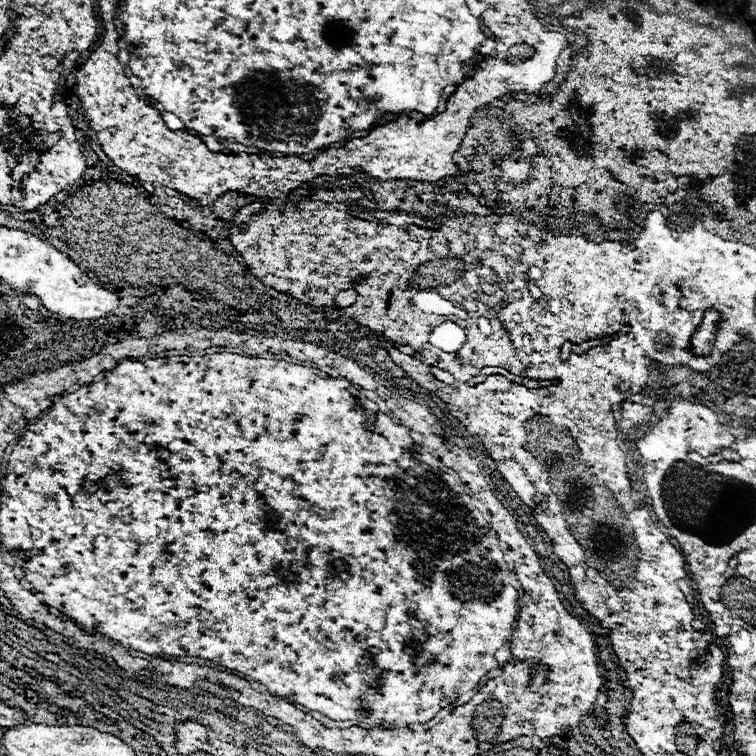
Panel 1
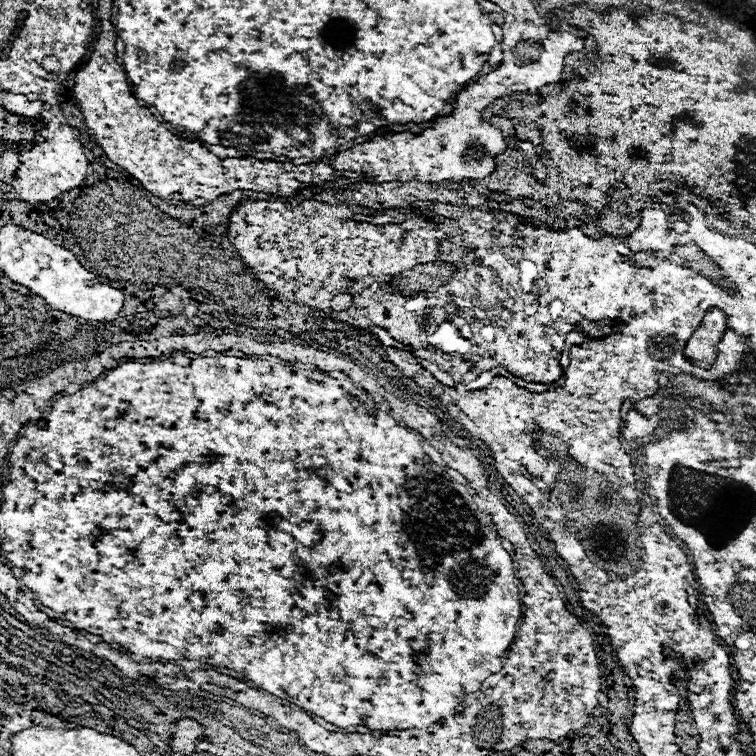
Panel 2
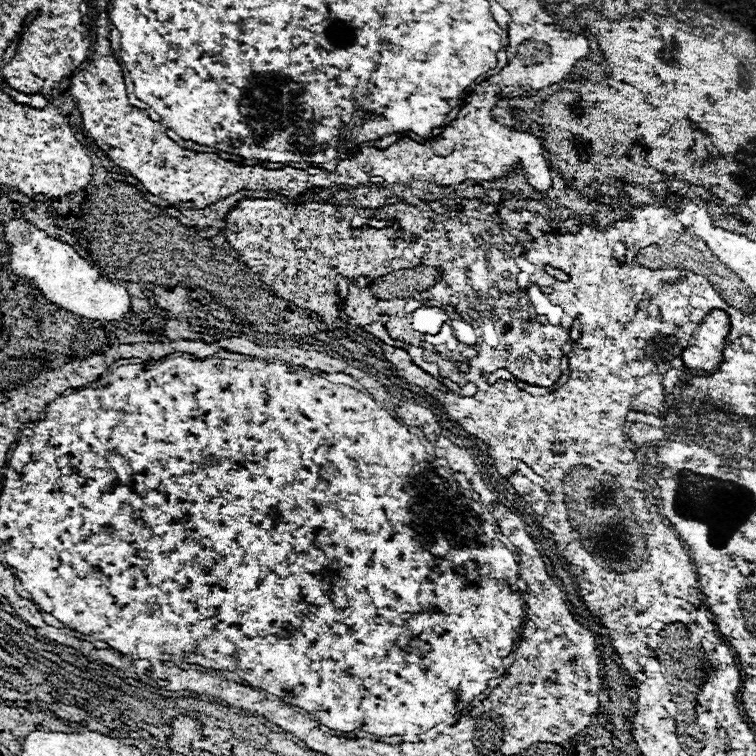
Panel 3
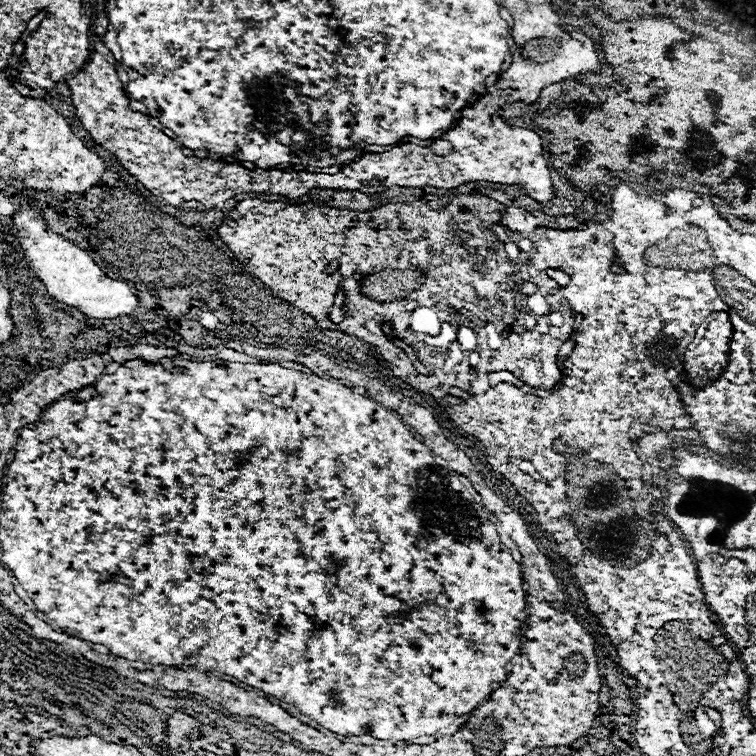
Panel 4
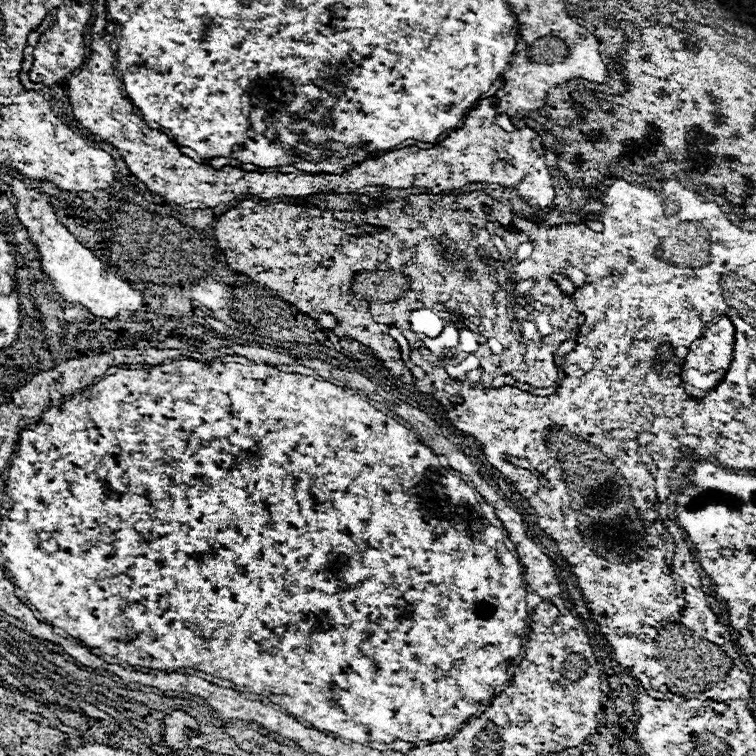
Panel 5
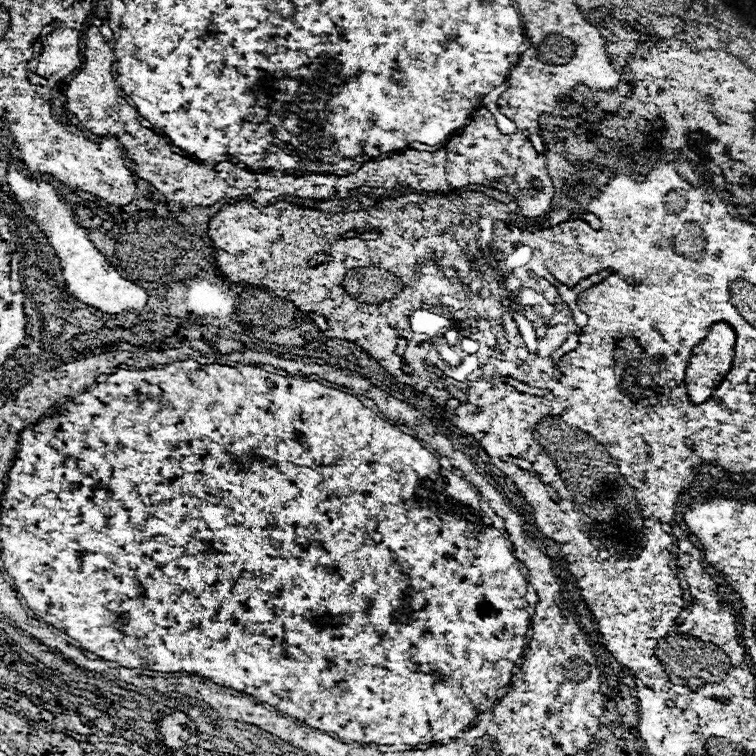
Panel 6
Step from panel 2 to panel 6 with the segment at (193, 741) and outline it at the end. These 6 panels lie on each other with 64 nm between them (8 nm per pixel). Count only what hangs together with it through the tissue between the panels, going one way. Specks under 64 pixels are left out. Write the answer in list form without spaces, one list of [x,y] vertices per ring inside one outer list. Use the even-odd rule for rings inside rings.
[[[174,712],[158,722],[158,730],[164,736],[164,744],[170,744],[170,748],[182,748],[194,734],[194,722],[184,712]]]

